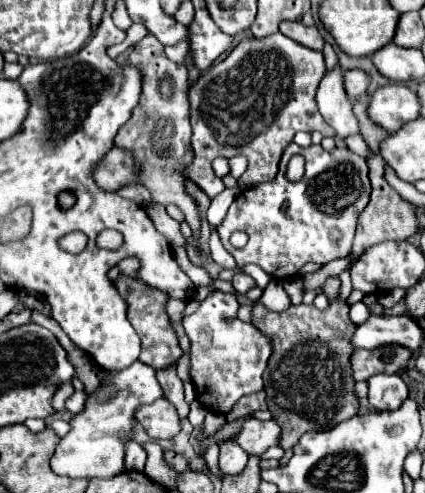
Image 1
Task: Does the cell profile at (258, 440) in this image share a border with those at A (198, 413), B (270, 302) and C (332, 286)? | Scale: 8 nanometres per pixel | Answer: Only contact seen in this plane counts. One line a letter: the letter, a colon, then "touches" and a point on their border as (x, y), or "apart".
A: apart
B: apart
C: touches (279, 428)

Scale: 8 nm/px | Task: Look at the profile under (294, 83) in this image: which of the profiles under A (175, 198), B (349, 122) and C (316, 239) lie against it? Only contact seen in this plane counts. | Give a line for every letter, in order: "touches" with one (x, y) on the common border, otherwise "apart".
A: touches (191, 135)
B: touches (319, 111)
C: touches (276, 172)

